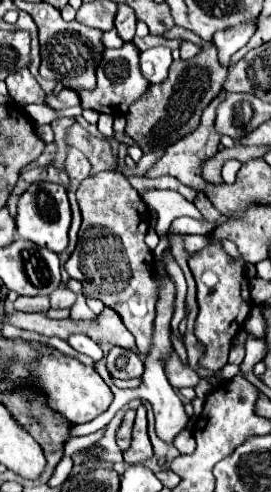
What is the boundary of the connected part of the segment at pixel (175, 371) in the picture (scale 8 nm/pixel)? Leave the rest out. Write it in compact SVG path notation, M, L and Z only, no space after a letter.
M172 357L168 361L168 369L166 369L166 377L170 381L170 385L174 389L182 389L182 387L196 387L198 381L200 381L200 375L192 369L192 367L186 367L180 357Z

